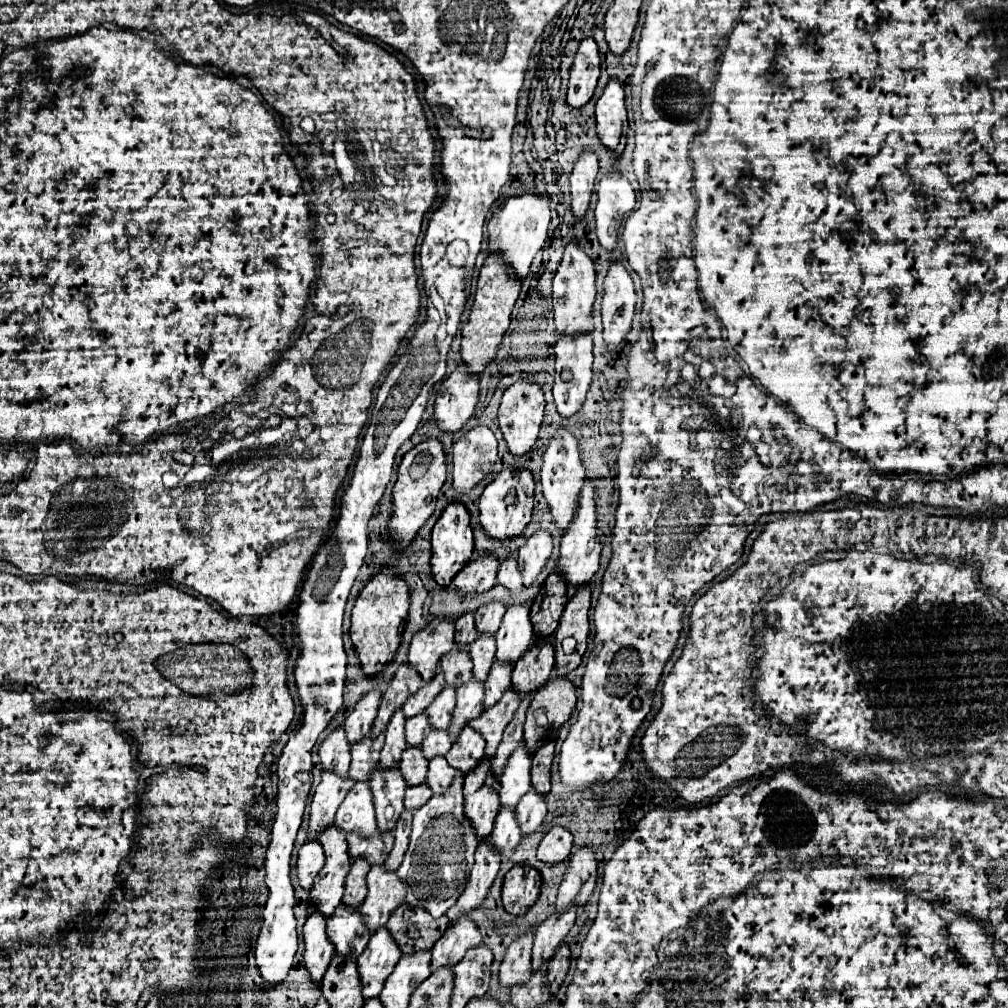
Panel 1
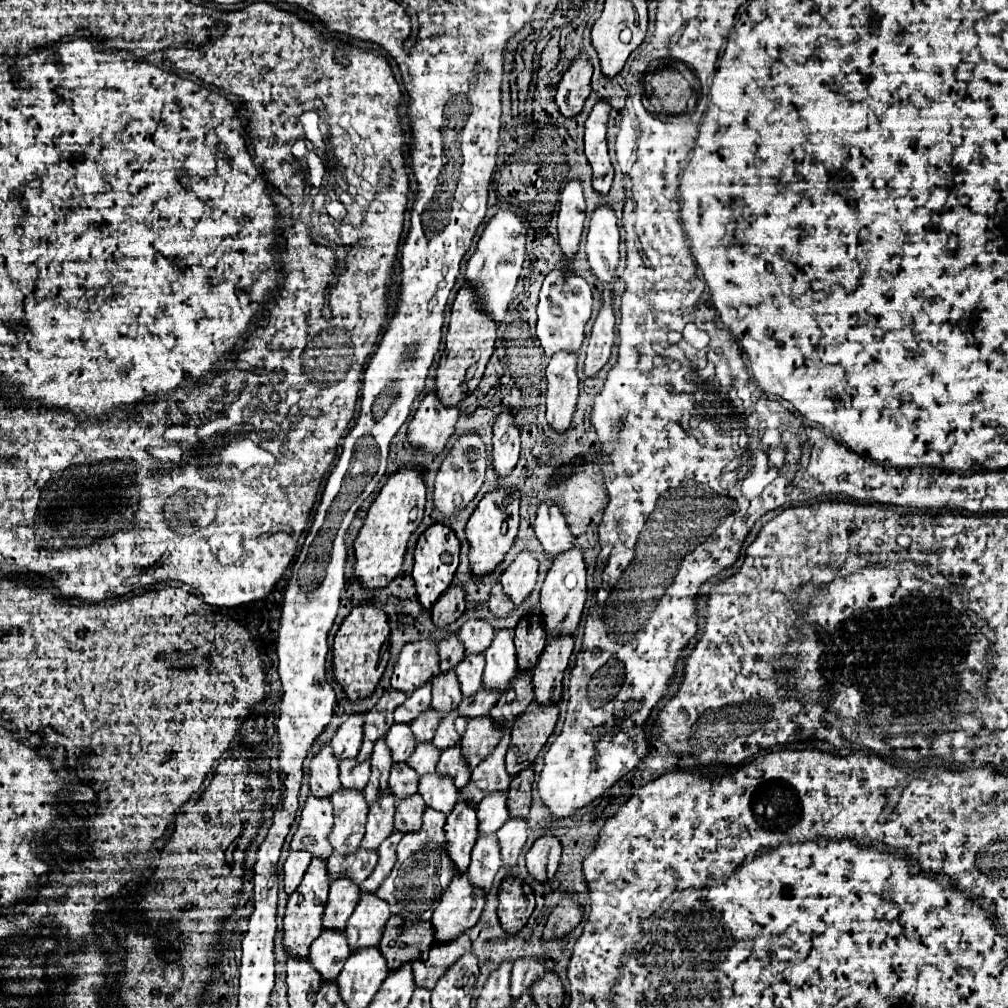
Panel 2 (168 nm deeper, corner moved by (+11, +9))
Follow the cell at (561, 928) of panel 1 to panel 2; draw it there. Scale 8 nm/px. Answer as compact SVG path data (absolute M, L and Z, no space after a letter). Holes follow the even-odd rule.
M521 958L513 962L511 972L511 998L513 1002L523 996L523 990L529 990L533 982L537 982L545 974L543 958Z

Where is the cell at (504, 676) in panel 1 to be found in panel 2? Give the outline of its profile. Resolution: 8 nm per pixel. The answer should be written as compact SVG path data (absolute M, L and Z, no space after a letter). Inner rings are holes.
M483 688L475 694L475 698L465 698L457 712L459 716L471 720L471 718L481 718L481 716L489 716L491 706L499 700L499 692L485 692Z

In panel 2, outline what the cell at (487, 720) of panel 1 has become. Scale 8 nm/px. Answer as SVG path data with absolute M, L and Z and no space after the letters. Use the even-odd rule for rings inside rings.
M485 716L485 718L473 718L467 722L467 732L461 738L461 750L467 766L473 770L495 746L499 744L499 738L503 738L503 732L495 728L495 722Z

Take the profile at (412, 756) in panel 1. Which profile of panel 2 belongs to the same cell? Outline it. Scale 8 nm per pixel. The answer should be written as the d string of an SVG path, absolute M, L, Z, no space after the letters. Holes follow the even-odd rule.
M395 764L391 768L389 790L395 798L403 800L403 798L409 798L411 794L417 794L417 784L419 784L419 776L407 764Z

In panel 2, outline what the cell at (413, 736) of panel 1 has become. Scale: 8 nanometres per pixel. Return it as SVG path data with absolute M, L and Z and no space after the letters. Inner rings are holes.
M393 724L391 730L387 732L387 748L391 750L393 762L405 762L411 756L411 750L415 750L415 738L411 734L409 724Z

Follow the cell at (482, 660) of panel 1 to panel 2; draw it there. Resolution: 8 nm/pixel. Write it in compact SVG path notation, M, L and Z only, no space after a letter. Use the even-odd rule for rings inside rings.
M483 654L465 656L465 660L459 666L455 666L455 674L459 678L463 698L471 698L479 692L483 682L483 666L485 666Z

